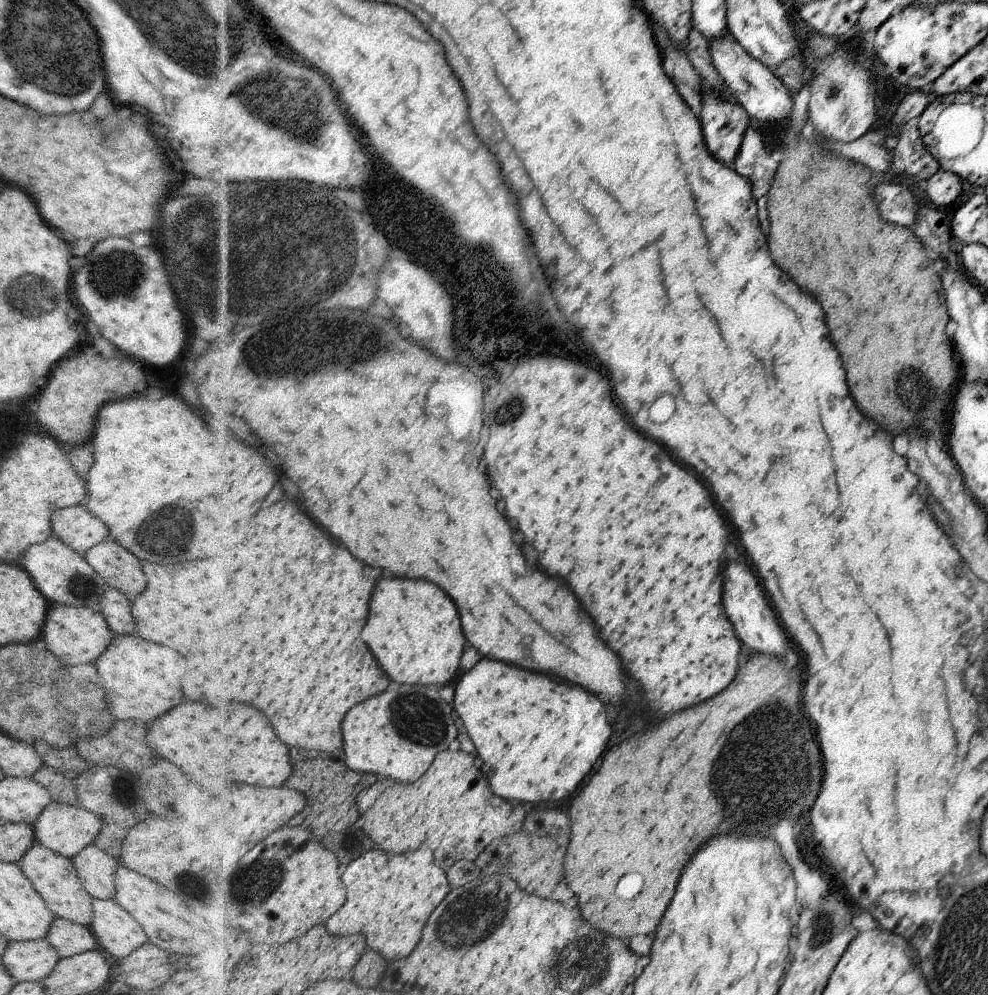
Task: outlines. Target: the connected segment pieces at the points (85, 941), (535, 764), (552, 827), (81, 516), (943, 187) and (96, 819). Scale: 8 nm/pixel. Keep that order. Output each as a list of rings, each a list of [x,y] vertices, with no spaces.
[[[55,917],[45,936],[58,953],[60,959],[76,956],[96,948],[97,940],[87,926]]]
[[[480,660],[464,674],[458,682],[456,708],[466,722],[472,742],[476,744],[482,772],[488,777],[490,788],[504,800],[518,804],[560,802],[574,794],[582,780],[592,774],[612,732],[606,708],[594,694],[576,684],[558,682],[550,676],[534,674],[494,660]]]
[[[534,810],[526,816],[523,827],[508,838],[492,840],[475,860],[475,865],[486,874],[510,874],[512,880],[527,893],[554,902],[566,902],[572,892],[564,882],[564,854],[570,842],[570,818],[562,810]]]
[[[84,502],[54,512],[51,529],[52,536],[58,537],[83,557],[95,544],[109,537],[106,524],[96,518]]]
[[[938,170],[923,183],[926,198],[932,206],[944,208],[945,206],[956,206],[956,202],[963,196],[967,189],[966,182],[950,171]]]
[[[51,800],[33,824],[35,840],[38,844],[71,859],[96,840],[103,827],[102,822],[103,820],[97,814],[88,812],[77,804],[67,805]]]

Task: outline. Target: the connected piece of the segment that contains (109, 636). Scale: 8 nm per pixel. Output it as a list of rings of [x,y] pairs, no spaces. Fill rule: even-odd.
[[[50,605],[42,637],[46,648],[53,652],[66,667],[78,667],[83,664],[95,664],[98,657],[108,648],[114,637],[101,612],[94,612],[93,607],[72,605]]]

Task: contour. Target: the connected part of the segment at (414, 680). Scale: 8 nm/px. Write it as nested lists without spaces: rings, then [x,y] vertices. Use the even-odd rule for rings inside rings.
[[[386,578],[372,602],[372,618],[364,638],[395,684],[442,684],[456,680],[466,654],[466,632],[456,602],[428,580]]]

